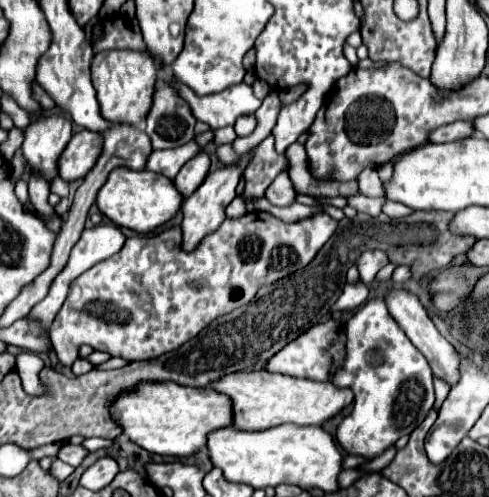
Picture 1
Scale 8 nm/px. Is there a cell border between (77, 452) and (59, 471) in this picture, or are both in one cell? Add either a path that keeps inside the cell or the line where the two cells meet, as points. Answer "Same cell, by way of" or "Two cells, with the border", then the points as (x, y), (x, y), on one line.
Two cells, with the border (58, 457), (62, 461), (64, 461), (64, 463), (71, 465), (74, 469)

